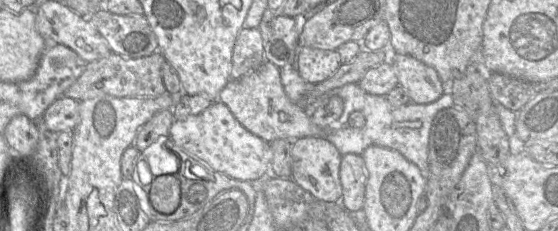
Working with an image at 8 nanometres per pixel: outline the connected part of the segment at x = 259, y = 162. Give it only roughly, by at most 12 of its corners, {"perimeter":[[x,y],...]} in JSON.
{"perimeter":[[219,100],[169,137],[230,178],[270,174],[270,143]]}

